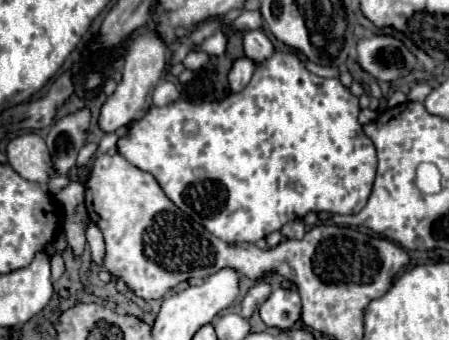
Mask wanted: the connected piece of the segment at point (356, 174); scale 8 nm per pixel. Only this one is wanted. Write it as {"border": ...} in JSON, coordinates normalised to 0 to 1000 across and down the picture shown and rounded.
{"border":[[[612,156],[608,168],[599,168],[595,179],[581,185],[581,197],[572,191],[563,232],[555,238],[555,250],[528,274],[528,279],[510,279],[497,297],[461,297],[461,303],[416,303],[408,291],[372,309],[372,315],[336,315],[327,326],[327,338],[318,338],[310,356],[292,362],[278,385],[278,397],[269,397],[261,409],[261,444],[305,497],[336,509],[354,550],[363,556],[363,568],[408,621],[416,626],[425,644],[434,644],[439,656],[448,656],[461,679],[470,679],[479,697],[497,703],[501,715],[568,715],[586,697],[595,697],[608,679],[621,679],[635,656],[657,650],[679,638],[688,621],[715,626],[715,621],[733,621],[733,626],[759,626],[759,632],[777,632],[777,626],[800,626],[831,556],[831,532],[835,532],[835,497],[840,497],[840,456],[835,456],[835,432],[826,421],[826,409],[808,391],[800,391],[800,297],[795,285],[782,279],[777,262],[768,262],[759,250],[755,232],[719,232],[719,226],[702,226],[693,221],[675,185],[666,179],[661,162],[653,156]]]}

